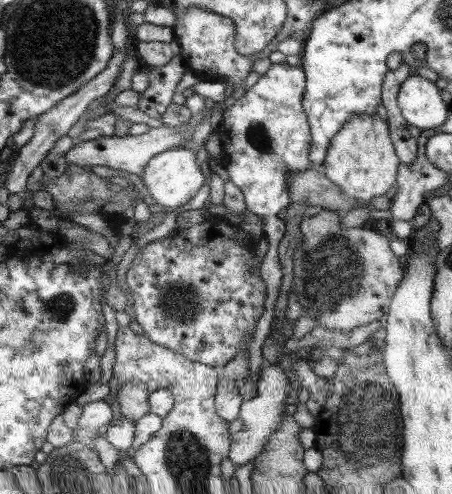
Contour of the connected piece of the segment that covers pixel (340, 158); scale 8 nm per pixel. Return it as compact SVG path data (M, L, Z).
M377 114L355 116L341 126L340 132L328 145L328 153L323 162L323 176L335 184L348 199L369 202L373 197L387 193L396 182L398 158L389 140L388 124Z

